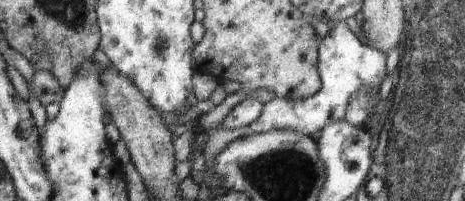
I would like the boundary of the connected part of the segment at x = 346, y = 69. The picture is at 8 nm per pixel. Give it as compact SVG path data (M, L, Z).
M345 21L337 22L337 25L318 43L317 51L317 69L319 69L319 77L321 78L321 89L317 91L313 97L307 97L307 99L281 99L275 98L268 102L263 103L261 107L261 115L257 121L253 121L249 125L249 129L241 135L241 137L249 137L249 135L261 135L261 133L269 133L271 129L291 129L291 131L297 131L297 133L303 133L303 135L317 137L317 133L321 129L325 129L331 121L341 121L345 117L345 111L347 111L347 105L349 105L349 99L361 89L361 87L367 87L367 89L373 89L378 91L383 83L383 79L387 76L387 55L369 47L367 44L362 44L353 31L349 29Z

